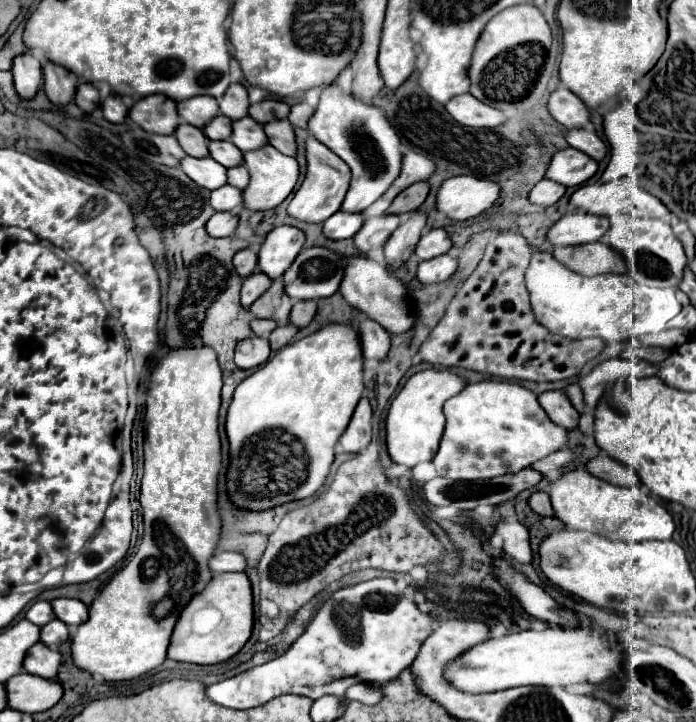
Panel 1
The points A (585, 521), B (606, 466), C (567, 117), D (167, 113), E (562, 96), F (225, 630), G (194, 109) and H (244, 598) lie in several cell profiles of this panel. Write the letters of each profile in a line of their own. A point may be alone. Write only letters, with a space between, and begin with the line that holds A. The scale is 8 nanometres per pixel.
A
B
C E
D
F H
G

